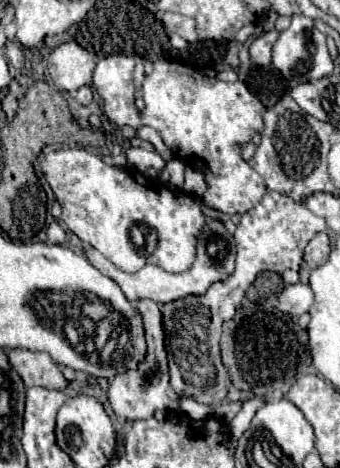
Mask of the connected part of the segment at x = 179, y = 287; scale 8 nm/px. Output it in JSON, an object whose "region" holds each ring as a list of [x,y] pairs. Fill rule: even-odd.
{"region":[[[213,220],[213,222],[207,222],[203,226],[203,232],[199,236],[199,246],[197,246],[197,260],[193,264],[193,268],[189,268],[187,272],[181,272],[181,274],[169,274],[165,272],[163,268],[159,266],[153,266],[153,264],[147,264],[143,266],[139,272],[135,274],[125,274],[121,272],[119,268],[115,268],[101,252],[97,252],[93,246],[87,246],[85,248],[85,256],[87,260],[97,268],[101,270],[105,276],[113,278],[123,294],[127,296],[129,302],[135,302],[135,300],[141,300],[141,298],[149,298],[153,302],[159,302],[159,304],[167,304],[167,302],[173,302],[173,300],[179,300],[179,298],[185,298],[185,296],[203,296],[207,292],[207,284],[215,284],[215,282],[223,282],[227,276],[233,274],[235,270],[235,242],[233,242],[233,236],[227,232],[227,228]],[[225,236],[229,236],[229,242],[225,240]]]}

